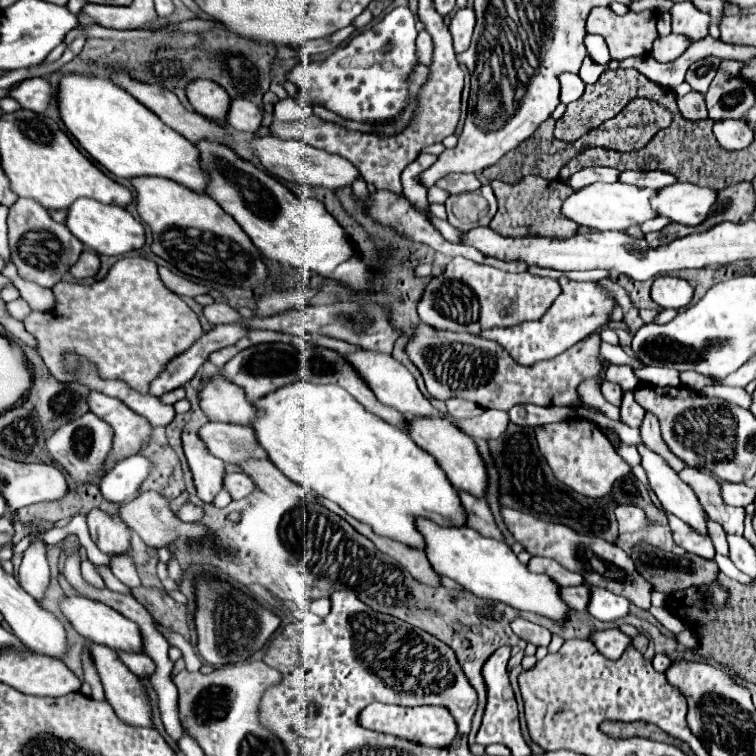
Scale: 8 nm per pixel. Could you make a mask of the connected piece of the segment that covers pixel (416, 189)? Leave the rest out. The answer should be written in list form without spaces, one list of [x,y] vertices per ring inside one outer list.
[[[420,154],[404,172],[402,172],[402,186],[404,186],[404,194],[408,194],[408,198],[414,200],[414,204],[420,208],[424,208],[428,212],[428,200],[426,200],[426,186],[422,182],[418,182],[416,178],[430,168],[436,162],[436,156],[432,154]]]

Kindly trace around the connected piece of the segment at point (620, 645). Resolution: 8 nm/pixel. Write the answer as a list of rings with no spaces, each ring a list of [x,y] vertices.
[[[604,630],[604,632],[592,634],[592,642],[606,658],[618,660],[632,644],[632,638],[626,636],[622,630]]]

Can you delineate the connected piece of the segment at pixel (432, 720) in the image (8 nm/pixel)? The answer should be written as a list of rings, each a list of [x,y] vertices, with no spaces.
[[[374,702],[368,708],[364,708],[364,714],[360,714],[360,724],[368,730],[376,730],[382,734],[400,736],[402,740],[410,740],[416,744],[428,744],[434,748],[444,748],[454,742],[458,736],[458,724],[454,716],[444,706],[416,706],[416,708],[404,708],[404,706],[390,706]]]

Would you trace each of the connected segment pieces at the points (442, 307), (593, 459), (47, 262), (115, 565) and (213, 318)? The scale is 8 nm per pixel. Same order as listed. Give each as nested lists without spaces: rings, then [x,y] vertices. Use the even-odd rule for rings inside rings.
[[[454,258],[446,266],[444,274],[432,278],[432,282],[426,286],[418,304],[418,316],[424,324],[440,330],[478,334],[480,328],[514,326],[524,320],[538,320],[552,306],[558,294],[560,284],[556,280],[532,276],[528,272],[510,274],[488,264]]]
[[[564,420],[558,423],[539,426],[534,429],[538,448],[542,456],[548,460],[548,466],[552,468],[554,476],[570,486],[572,490],[582,492],[584,496],[600,498],[606,496],[612,488],[612,484],[620,478],[630,474],[630,466],[616,454],[616,450],[610,446],[606,436],[600,432],[598,426],[590,422],[580,420]]]
[[[18,198],[10,206],[8,214],[8,240],[10,240],[10,260],[18,268],[20,278],[36,282],[44,288],[52,288],[62,280],[62,274],[78,260],[84,244],[72,236],[66,224],[58,224],[50,218],[46,208],[40,208],[34,200]]]
[[[132,550],[110,556],[110,570],[128,588],[138,588],[140,586],[140,578],[138,578],[138,574],[136,574],[136,570],[132,566]]]
[[[214,302],[214,304],[206,306],[204,308],[204,316],[208,318],[210,324],[228,324],[228,322],[244,320],[238,310],[230,308],[228,304],[222,304],[222,302]]]

